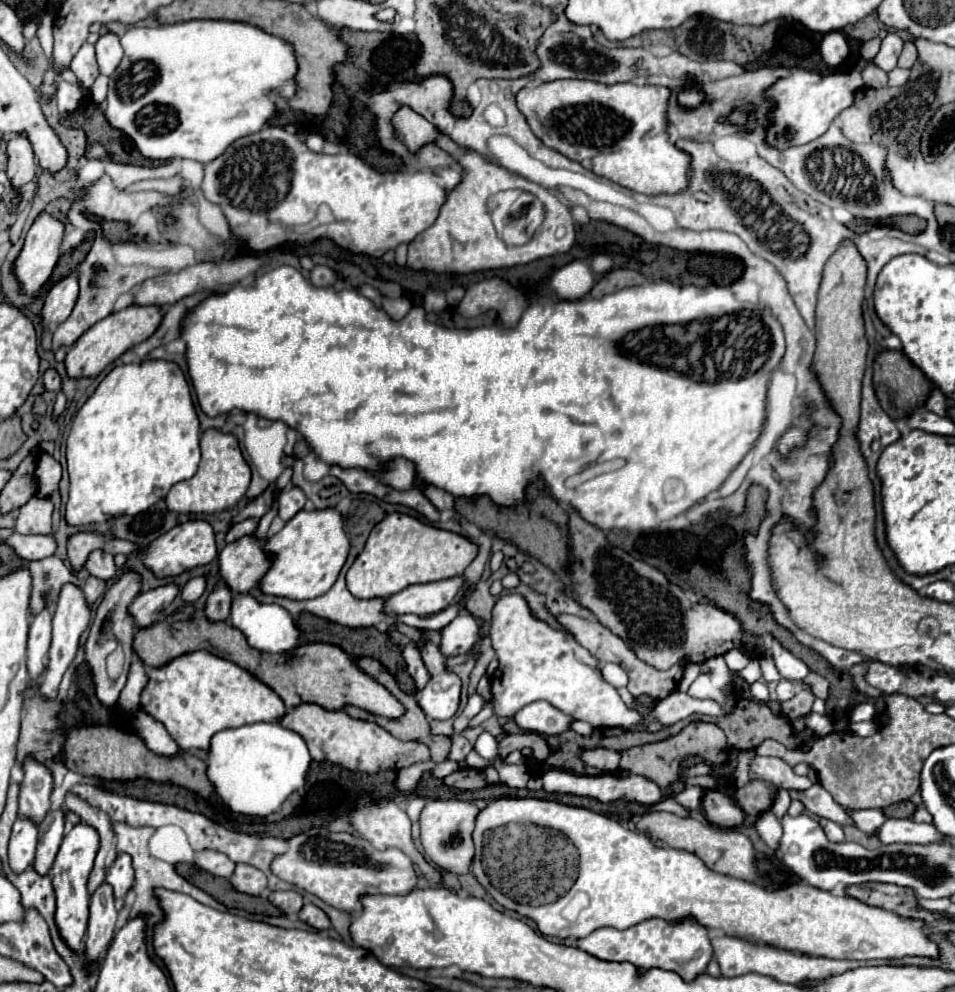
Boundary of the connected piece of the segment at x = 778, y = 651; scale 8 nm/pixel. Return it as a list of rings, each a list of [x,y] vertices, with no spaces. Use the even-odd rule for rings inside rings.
[[[773,640],[771,644],[771,654],[773,654],[773,660],[775,660],[775,666],[777,670],[781,672],[783,678],[791,680],[791,682],[797,682],[797,680],[805,680],[809,668],[803,660],[799,660],[797,656],[793,656],[789,650],[785,650],[781,646],[779,640]]]

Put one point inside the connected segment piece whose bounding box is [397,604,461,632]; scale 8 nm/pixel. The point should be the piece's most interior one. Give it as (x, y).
(437, 621)

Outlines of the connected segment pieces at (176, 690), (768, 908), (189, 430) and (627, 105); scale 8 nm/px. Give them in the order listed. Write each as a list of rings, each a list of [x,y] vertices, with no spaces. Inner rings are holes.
[[[197,650],[197,654],[185,654],[185,658],[177,658],[177,662],[169,662],[169,666],[161,666],[161,670],[147,670],[149,682],[141,692],[141,710],[159,720],[167,732],[175,738],[181,750],[199,748],[207,750],[209,740],[215,732],[225,728],[237,728],[253,722],[279,722],[285,714],[285,704],[269,686],[257,682],[253,674],[245,674],[241,666],[233,666],[233,662],[225,662],[225,658],[217,658],[215,654],[205,654],[205,650]]]
[[[497,798],[491,800],[479,814],[473,830],[475,858],[473,858],[473,874],[479,884],[507,910],[515,910],[521,916],[535,920],[541,934],[549,934],[555,938],[583,938],[589,936],[597,928],[617,928],[625,930],[649,918],[665,918],[665,922],[681,922],[681,918],[693,918],[701,922],[705,928],[719,928],[725,934],[733,934],[741,940],[755,940],[767,946],[799,952],[807,956],[825,956],[825,958],[849,958],[849,960],[871,960],[871,958],[903,958],[903,956],[937,956],[937,946],[929,942],[927,930],[919,920],[903,920],[893,912],[867,906],[849,896],[833,896],[825,890],[817,890],[807,882],[795,882],[777,890],[769,890],[765,886],[757,886],[755,882],[741,882],[737,878],[729,878],[717,872],[711,872],[697,854],[689,854],[687,850],[677,848],[659,848],[649,842],[649,838],[641,832],[631,832],[619,820],[587,808],[568,806],[553,800],[537,800],[537,798]],[[509,822],[533,822],[549,828],[557,828],[569,836],[569,840],[579,848],[579,876],[573,888],[561,896],[557,902],[543,906],[527,906],[517,904],[511,898],[497,892],[482,865],[483,832],[489,828],[505,826]]]
[[[149,358],[115,366],[79,408],[67,436],[67,468],[71,482],[65,512],[67,524],[85,526],[105,522],[113,516],[133,516],[165,498],[173,484],[189,480],[197,472],[201,460],[199,434],[201,428],[191,400],[191,390],[175,362]]]
[[[553,80],[533,88],[521,88],[517,92],[517,108],[525,116],[533,134],[551,150],[561,152],[563,156],[577,160],[583,168],[593,174],[607,178],[623,188],[641,194],[661,194],[661,192],[679,192],[687,186],[689,156],[675,148],[669,142],[665,132],[665,110],[671,90],[663,86],[638,86],[631,83],[613,85],[591,82],[591,80]]]

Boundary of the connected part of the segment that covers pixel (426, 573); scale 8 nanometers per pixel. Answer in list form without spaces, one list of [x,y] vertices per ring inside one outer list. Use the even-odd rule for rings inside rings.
[[[389,514],[369,534],[365,550],[357,556],[347,572],[349,592],[369,600],[375,596],[387,598],[411,584],[435,582],[463,574],[477,556],[477,544],[469,538],[419,522],[409,514]]]

